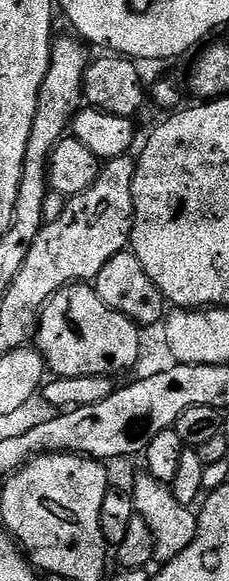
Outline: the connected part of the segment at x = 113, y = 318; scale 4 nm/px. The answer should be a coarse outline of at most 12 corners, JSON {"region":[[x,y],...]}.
{"region":[[97,287],[60,289],[36,347],[55,377],[114,378],[139,325]]}

